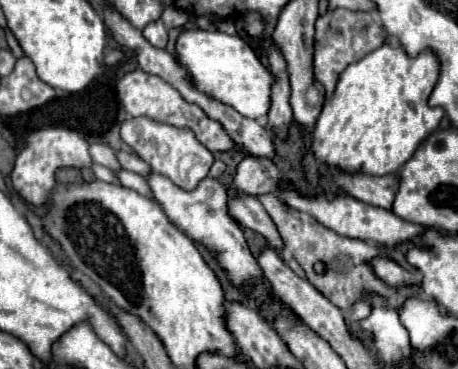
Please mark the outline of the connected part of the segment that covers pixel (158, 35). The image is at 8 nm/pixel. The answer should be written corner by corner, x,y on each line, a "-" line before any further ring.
161,19
148,24
143,30
144,38
156,48
166,48
168,43
168,29

